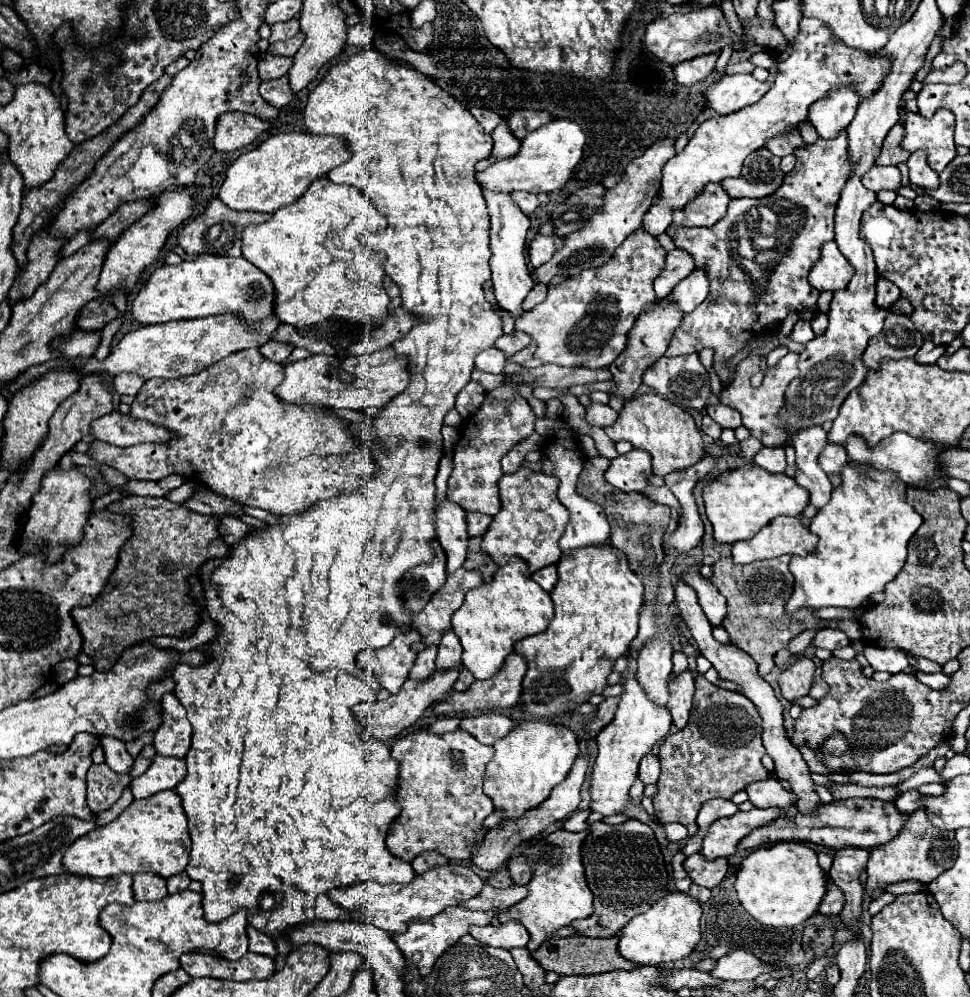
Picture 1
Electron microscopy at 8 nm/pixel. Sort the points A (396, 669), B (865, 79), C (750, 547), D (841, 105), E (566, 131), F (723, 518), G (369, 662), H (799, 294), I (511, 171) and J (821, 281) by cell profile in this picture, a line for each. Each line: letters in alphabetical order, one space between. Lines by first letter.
A G
B
C
D
E I
F
H
J

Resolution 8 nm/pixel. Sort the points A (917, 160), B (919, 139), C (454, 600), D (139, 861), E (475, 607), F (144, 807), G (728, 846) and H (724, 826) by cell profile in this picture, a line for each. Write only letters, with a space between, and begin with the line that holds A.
A
B
C
D F
E
G H

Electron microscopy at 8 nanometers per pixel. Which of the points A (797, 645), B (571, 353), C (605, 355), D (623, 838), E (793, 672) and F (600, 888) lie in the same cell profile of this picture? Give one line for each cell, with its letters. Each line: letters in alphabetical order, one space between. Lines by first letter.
A
B C
D F
E

